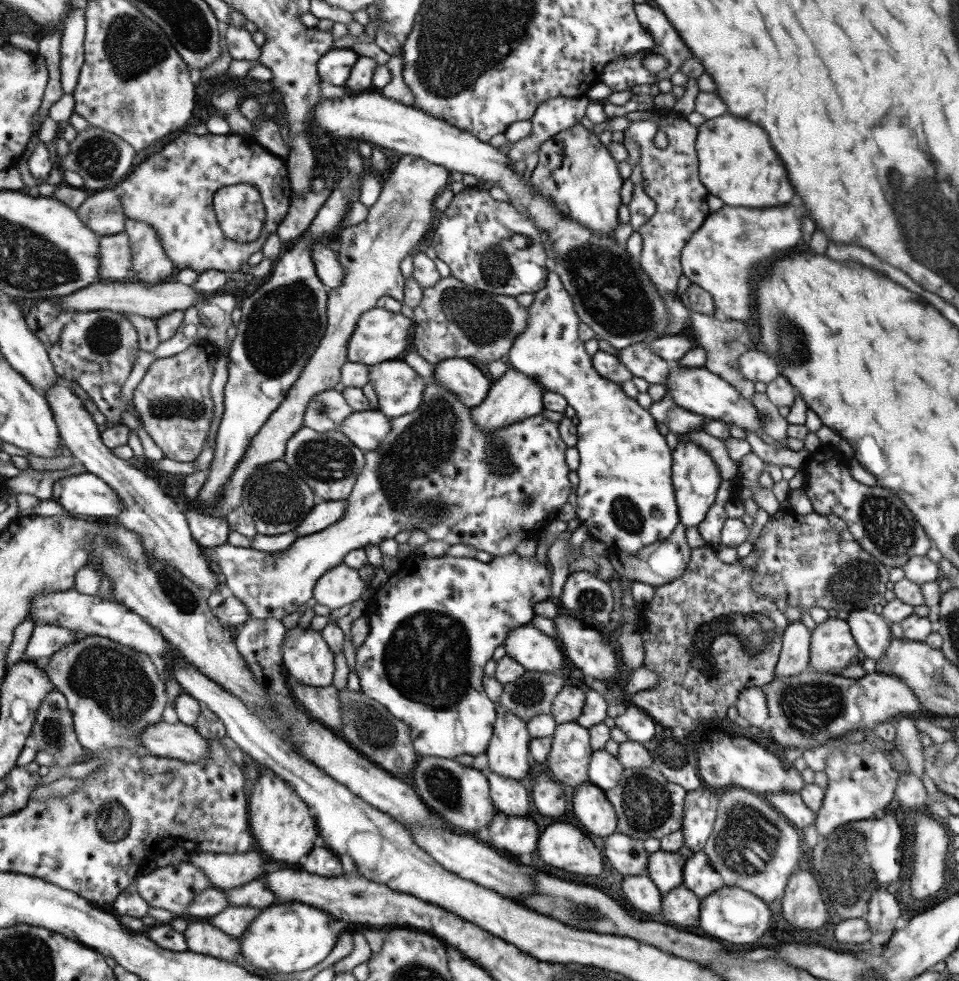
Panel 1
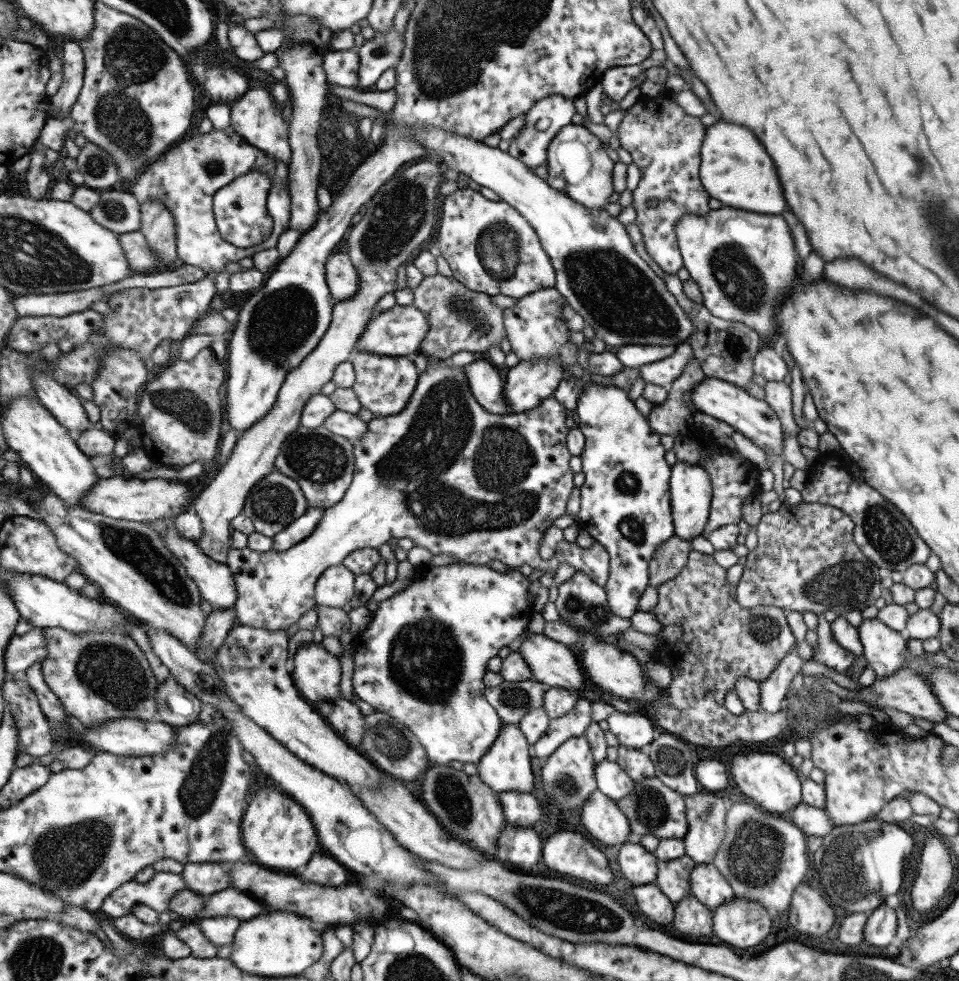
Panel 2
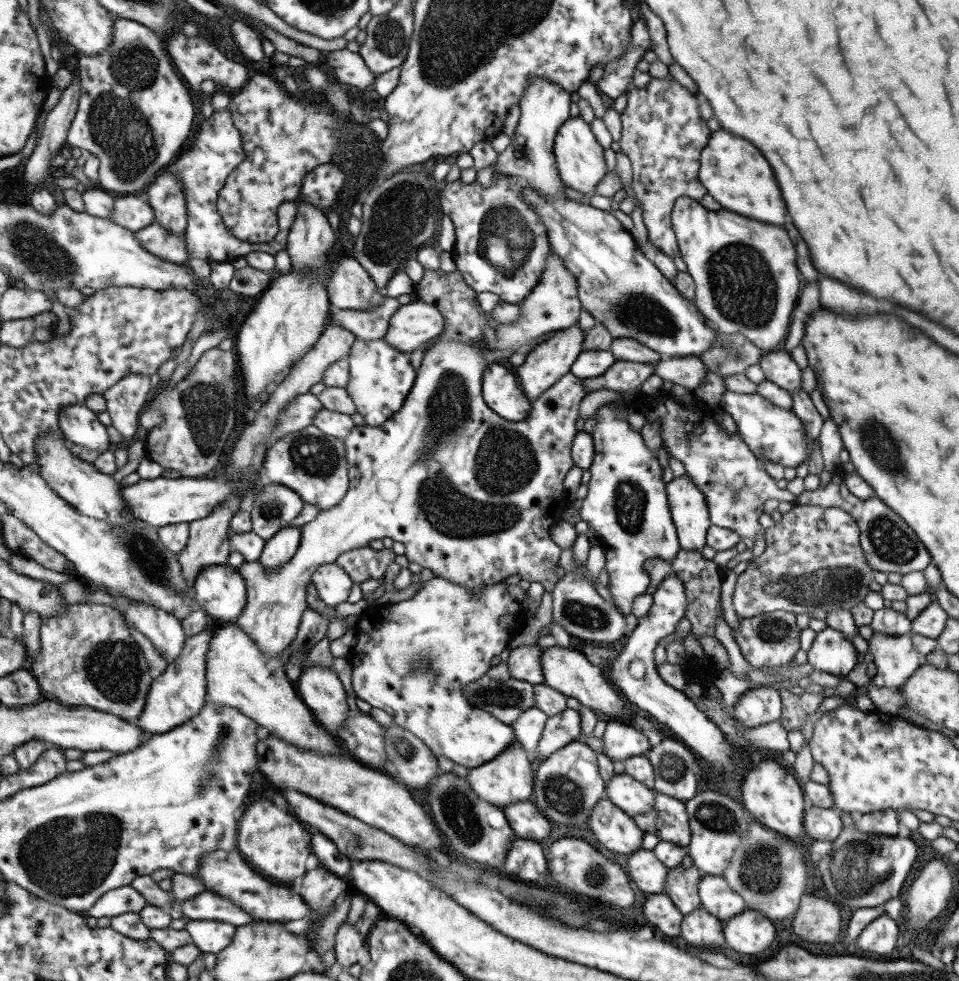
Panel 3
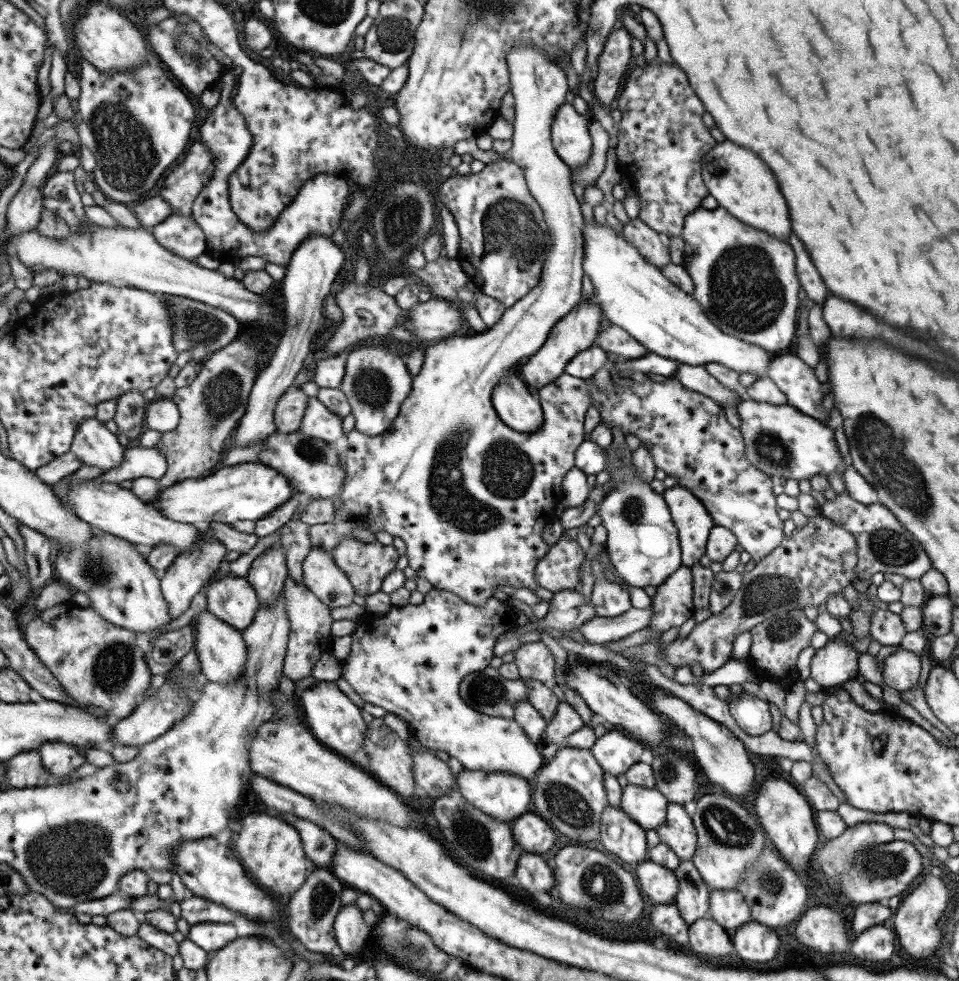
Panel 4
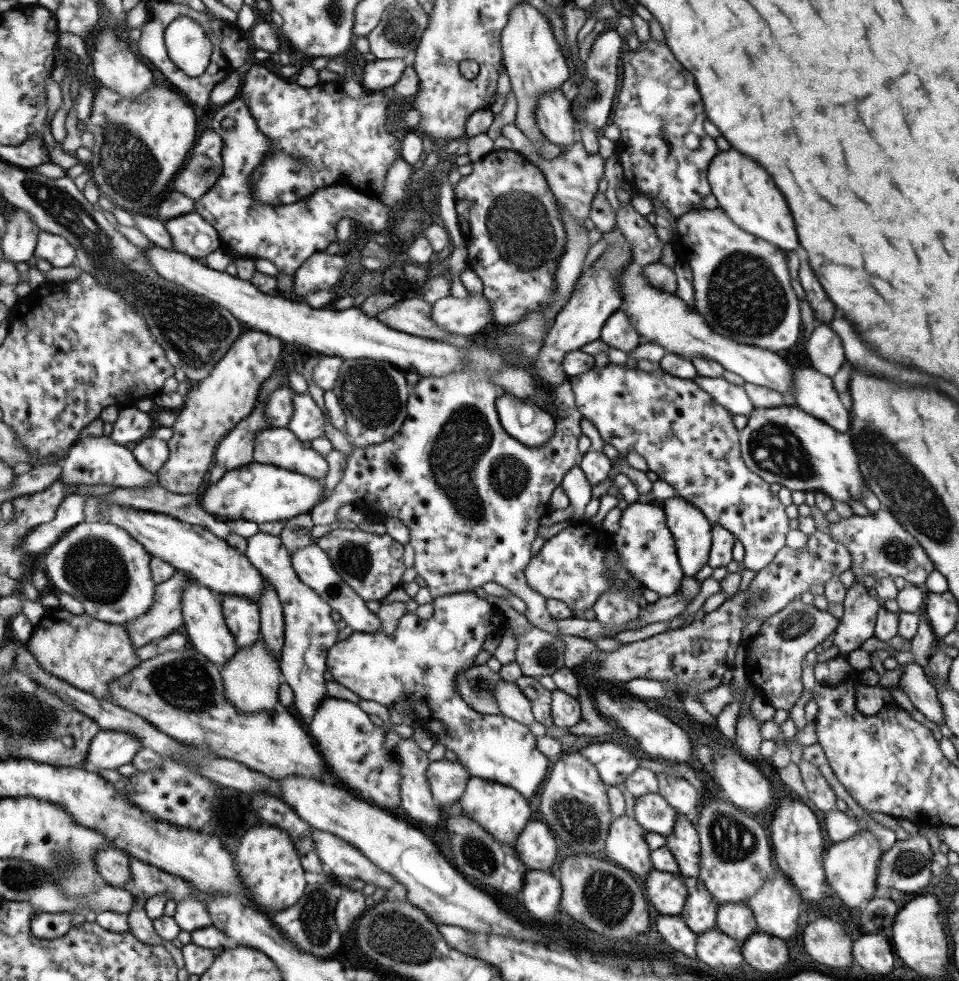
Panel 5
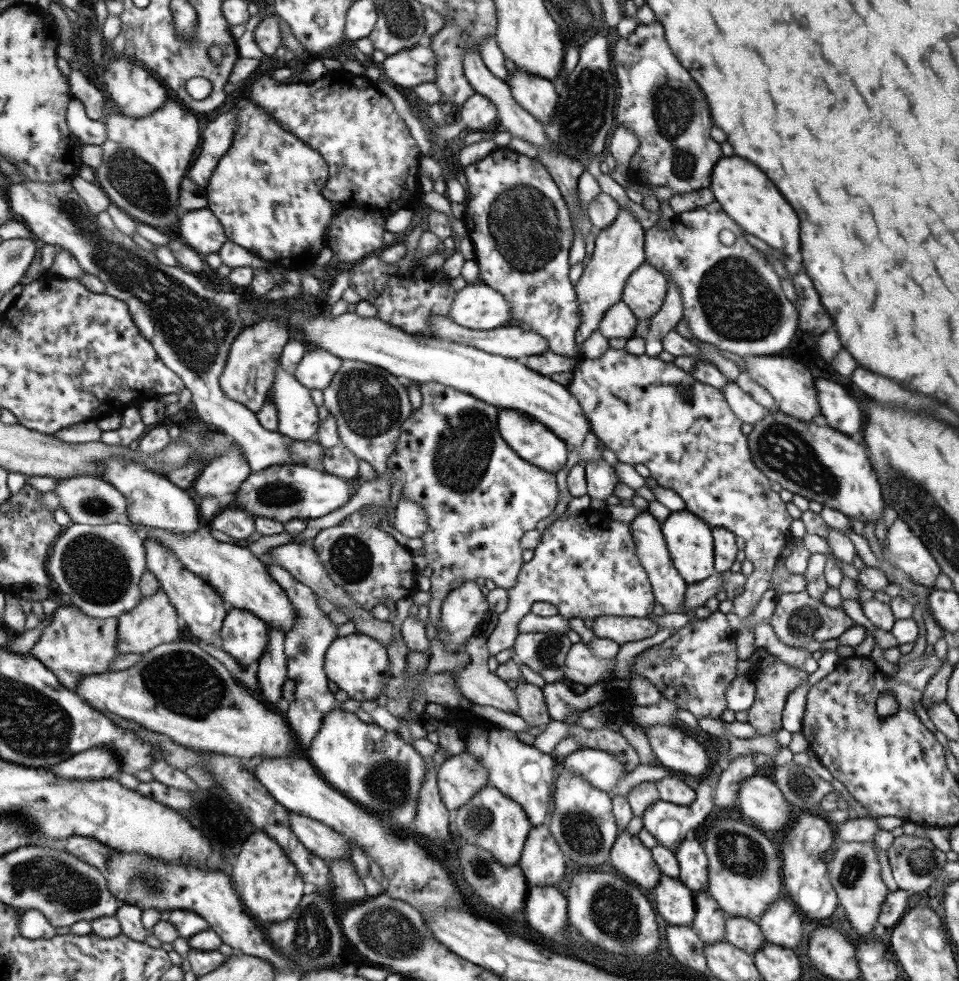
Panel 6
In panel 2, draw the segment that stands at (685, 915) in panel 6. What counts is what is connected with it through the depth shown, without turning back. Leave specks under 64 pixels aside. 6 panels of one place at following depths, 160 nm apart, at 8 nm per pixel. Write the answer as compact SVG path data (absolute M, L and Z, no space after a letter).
M627 840L615 848L621 874L633 884L653 883L656 877L656 858L636 840Z

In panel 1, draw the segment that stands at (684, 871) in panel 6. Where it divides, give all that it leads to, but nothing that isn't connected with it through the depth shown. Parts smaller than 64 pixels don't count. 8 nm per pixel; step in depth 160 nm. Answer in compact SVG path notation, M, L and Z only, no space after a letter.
M651 767L624 768L618 783L604 792L616 816L616 830L629 838L644 841L658 838L680 830L682 806L686 790L669 782L660 772Z

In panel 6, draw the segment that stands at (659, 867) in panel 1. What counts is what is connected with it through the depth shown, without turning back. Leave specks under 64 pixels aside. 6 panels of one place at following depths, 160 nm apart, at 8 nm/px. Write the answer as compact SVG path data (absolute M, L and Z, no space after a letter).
M707 890L695 891L693 895L695 914L690 927L705 945L723 940L727 914Z

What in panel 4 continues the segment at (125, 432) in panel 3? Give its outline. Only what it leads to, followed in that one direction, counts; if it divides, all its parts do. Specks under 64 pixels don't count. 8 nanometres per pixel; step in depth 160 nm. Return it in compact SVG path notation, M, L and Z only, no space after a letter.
M141 391L122 394L115 402L114 419L119 425L120 434L124 434L128 439L139 436L141 422L143 422L143 412L145 412L145 400L141 396Z

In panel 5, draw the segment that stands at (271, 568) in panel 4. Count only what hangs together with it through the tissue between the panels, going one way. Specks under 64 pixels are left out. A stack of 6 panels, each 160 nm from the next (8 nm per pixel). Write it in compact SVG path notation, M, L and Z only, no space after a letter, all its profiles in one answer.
M263 579L263 594L256 602L260 620L260 636L265 648L275 656L279 662L283 646L284 618L282 606L277 599L273 586Z

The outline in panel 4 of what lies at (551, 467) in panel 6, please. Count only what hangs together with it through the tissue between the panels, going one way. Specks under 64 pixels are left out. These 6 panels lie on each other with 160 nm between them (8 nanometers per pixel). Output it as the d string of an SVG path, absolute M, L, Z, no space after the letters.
M505 372L490 394L501 422L520 433L535 432L543 422L540 401L531 397L528 389L520 376Z

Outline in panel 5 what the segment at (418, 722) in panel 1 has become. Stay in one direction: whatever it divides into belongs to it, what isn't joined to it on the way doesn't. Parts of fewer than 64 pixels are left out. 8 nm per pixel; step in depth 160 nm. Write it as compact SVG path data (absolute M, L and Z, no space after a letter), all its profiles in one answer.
M471 592L447 594L432 600L433 613L429 619L419 619L414 612L407 612L399 620L390 634L383 631L372 633L352 632L345 640L336 642L327 652L326 666L338 682L356 694L361 700L370 700L381 706L406 698L411 712L419 719L420 726L428 731L434 742L451 750L459 764L470 774L486 781L493 781L515 789L528 803L539 794L543 778L546 777L549 759L535 747L535 737L528 726L519 724L506 716L484 715L467 706L456 693L455 677L462 670L471 667L473 659L486 641L486 638L498 634L503 623L502 614L485 599L479 599Z

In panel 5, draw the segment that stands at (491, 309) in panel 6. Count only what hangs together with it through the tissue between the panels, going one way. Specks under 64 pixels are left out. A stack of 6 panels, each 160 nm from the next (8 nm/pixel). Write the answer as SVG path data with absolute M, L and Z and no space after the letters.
M449 294L431 304L431 321L445 332L478 337L479 330L492 322L490 303L484 295L468 294L465 298L456 298Z

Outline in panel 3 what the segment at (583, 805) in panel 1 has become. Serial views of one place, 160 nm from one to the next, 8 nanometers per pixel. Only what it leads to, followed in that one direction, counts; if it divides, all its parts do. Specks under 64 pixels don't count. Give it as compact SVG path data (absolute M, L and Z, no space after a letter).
M605 797L593 805L587 820L587 830L589 830L597 842L601 842L607 850L615 852L615 854L619 856L619 860L641 849L642 834L644 832L639 830L639 827L634 823L631 816L625 814Z

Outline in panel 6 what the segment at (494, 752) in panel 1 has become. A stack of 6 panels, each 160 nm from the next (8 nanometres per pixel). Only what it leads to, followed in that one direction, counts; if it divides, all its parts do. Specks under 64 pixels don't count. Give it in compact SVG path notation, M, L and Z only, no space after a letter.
M485 784L469 802L457 809L455 817L457 831L454 838L457 841L463 838L464 842L479 845L481 849L491 853L496 863L510 867L518 864L525 837L531 827L527 815L519 804L503 796L494 786Z

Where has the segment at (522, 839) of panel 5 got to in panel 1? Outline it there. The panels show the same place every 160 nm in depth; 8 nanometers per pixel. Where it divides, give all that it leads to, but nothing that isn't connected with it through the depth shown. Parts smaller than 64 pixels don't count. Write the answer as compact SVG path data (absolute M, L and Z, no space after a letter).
M483 771L488 782L489 797L497 812L507 816L523 816L529 806L525 788L512 778L489 771Z

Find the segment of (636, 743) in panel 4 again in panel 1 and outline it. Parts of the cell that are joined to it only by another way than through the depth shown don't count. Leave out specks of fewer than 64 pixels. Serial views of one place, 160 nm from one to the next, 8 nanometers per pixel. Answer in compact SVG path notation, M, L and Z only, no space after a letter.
M626 705L623 714L614 718L614 725L620 728L630 741L642 744L653 738L655 724L643 709L635 705Z

